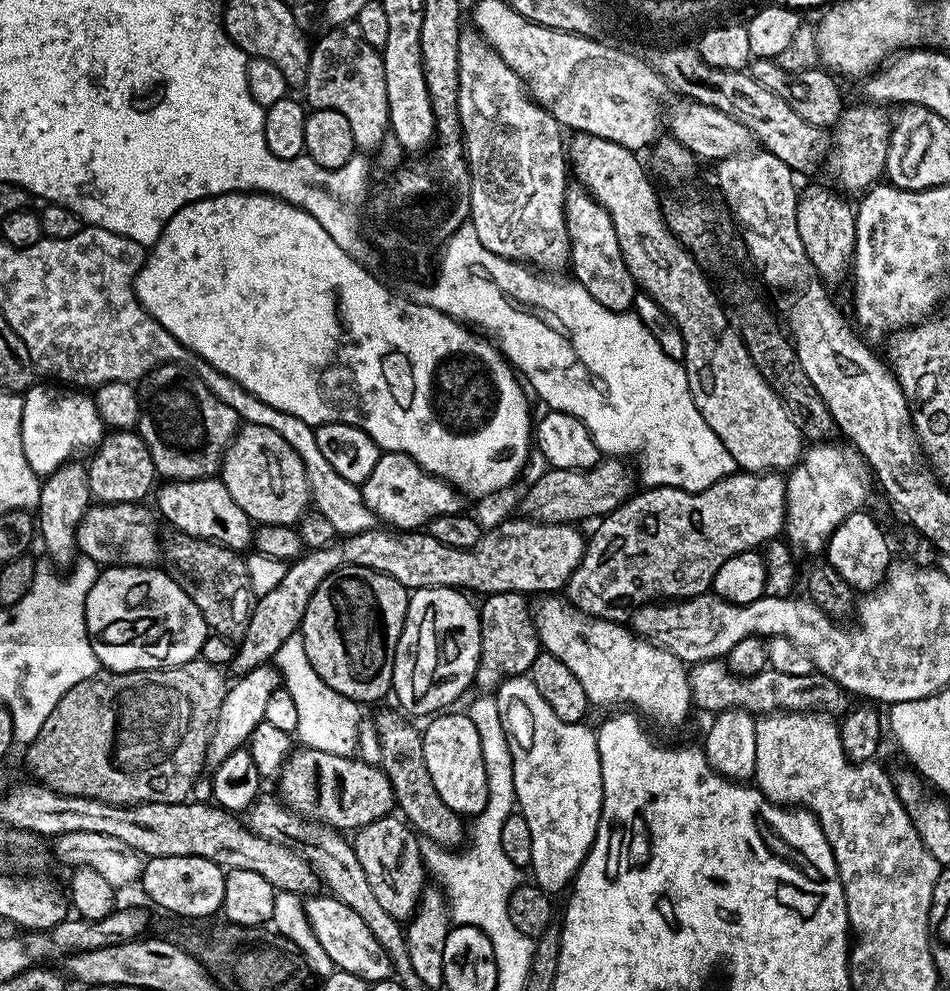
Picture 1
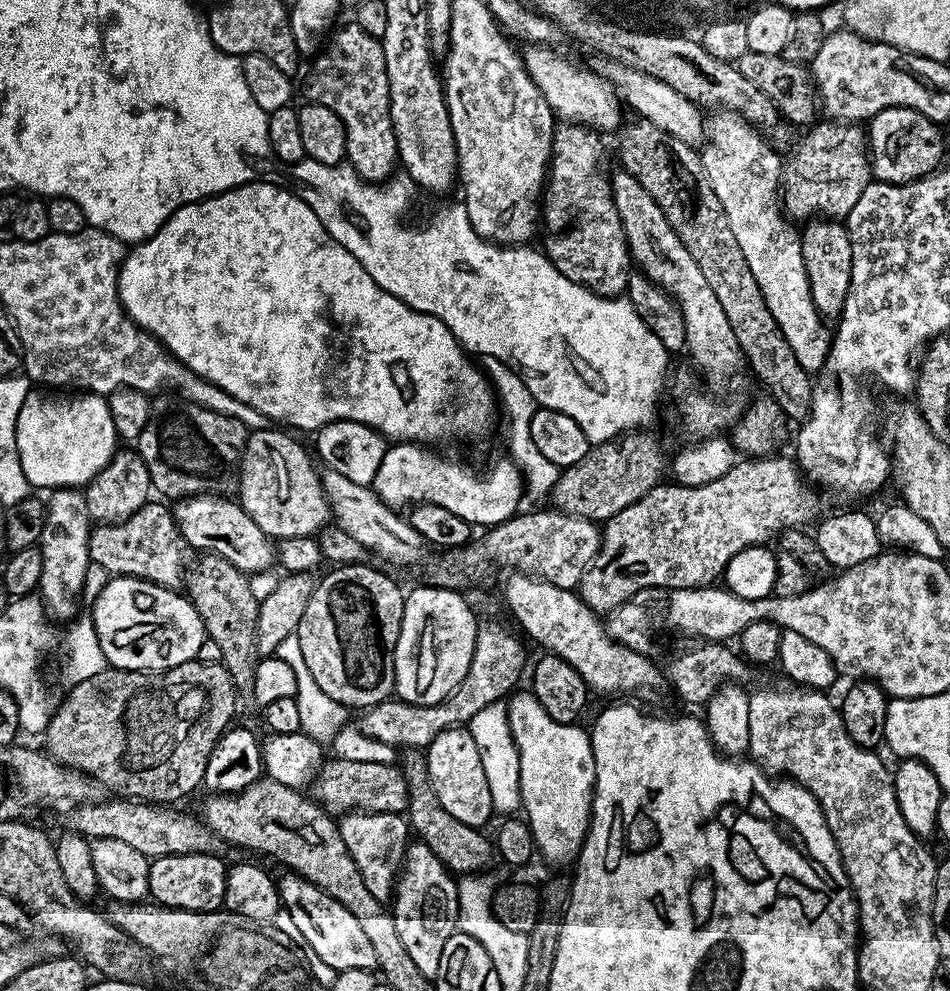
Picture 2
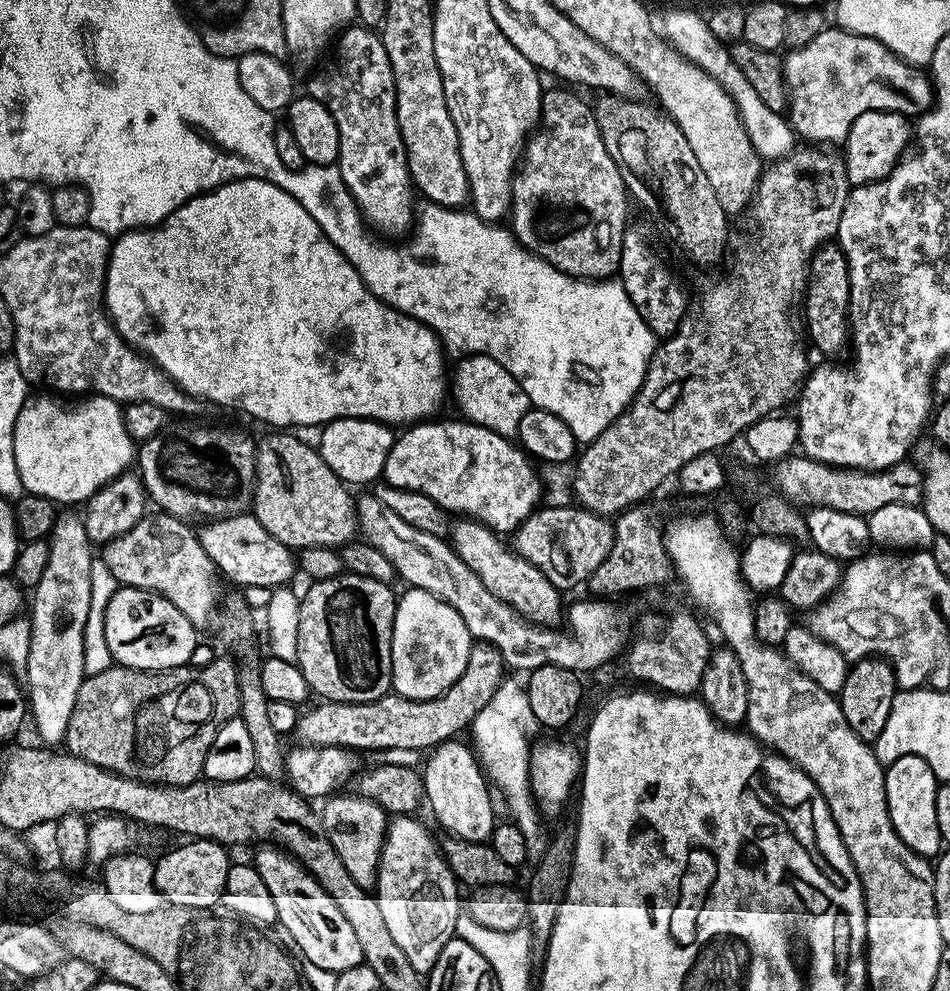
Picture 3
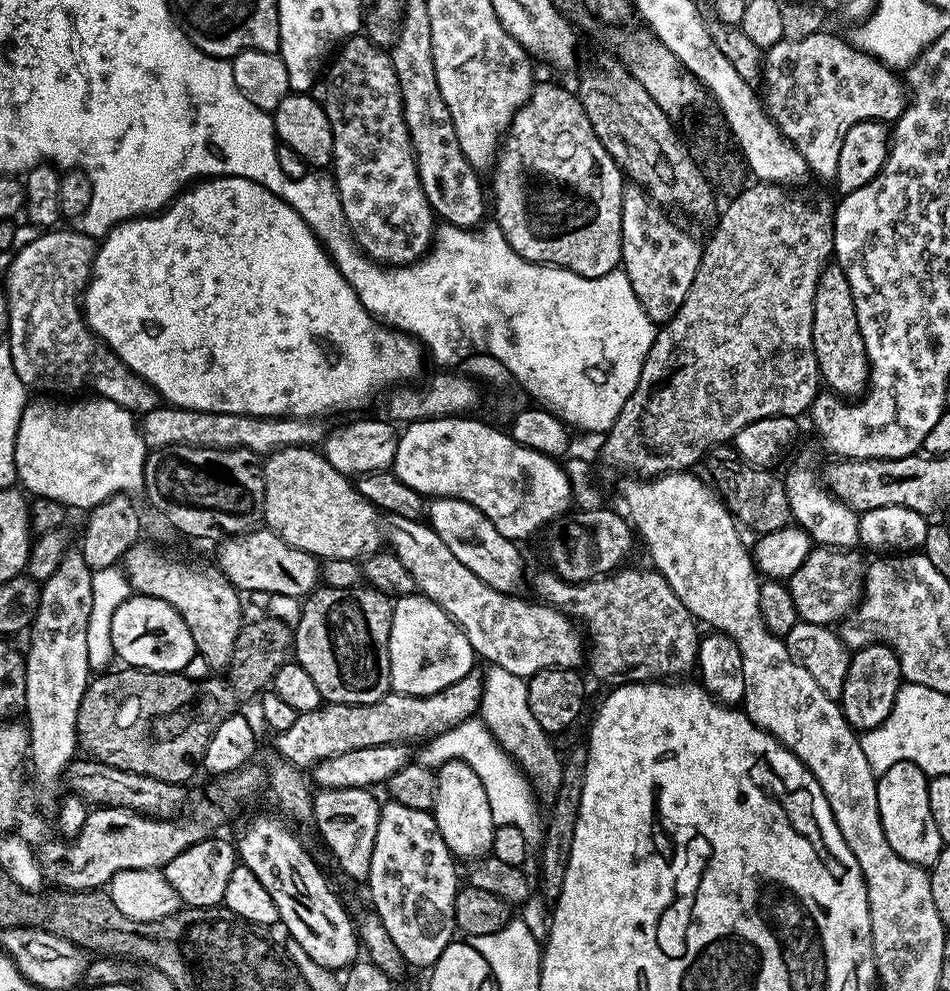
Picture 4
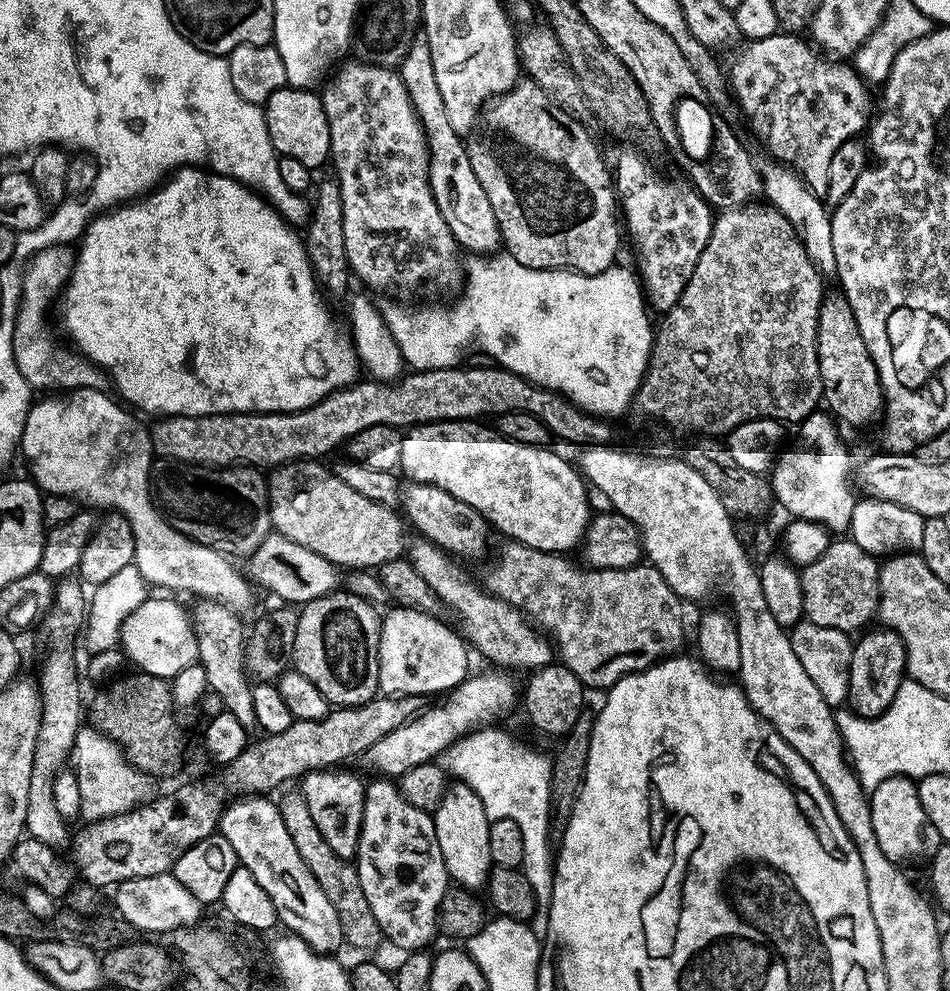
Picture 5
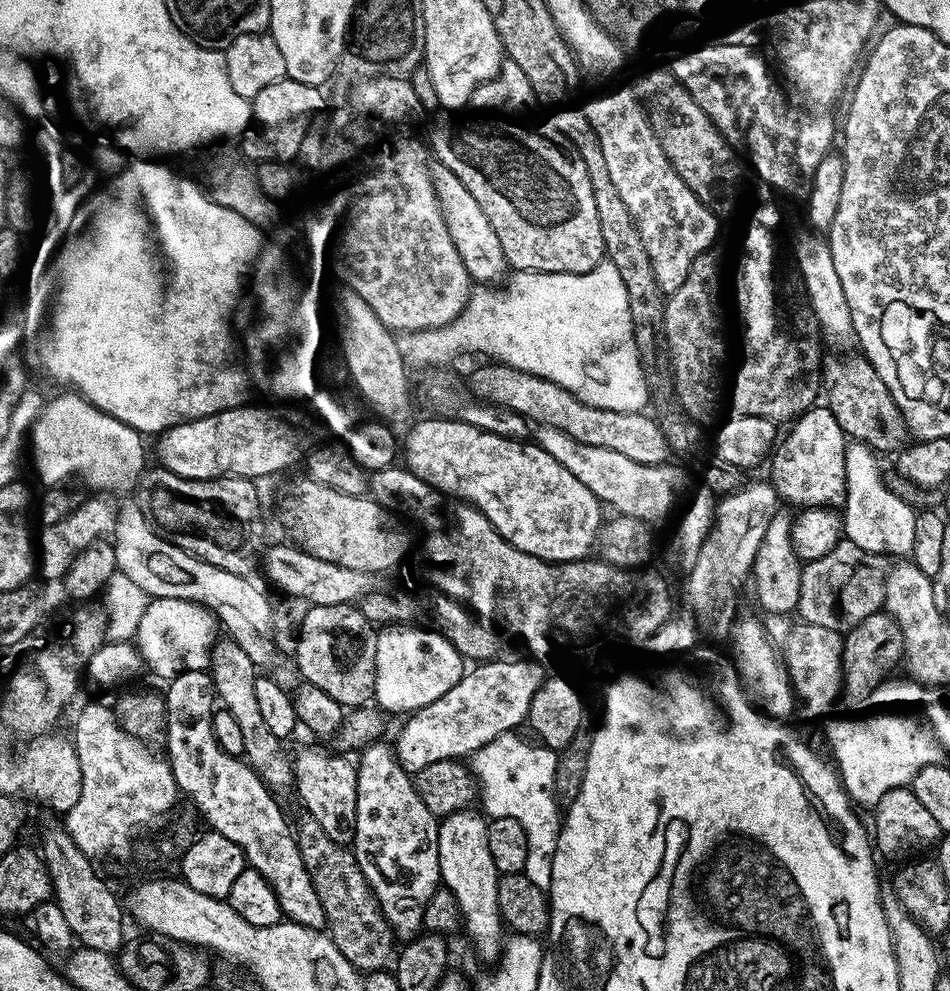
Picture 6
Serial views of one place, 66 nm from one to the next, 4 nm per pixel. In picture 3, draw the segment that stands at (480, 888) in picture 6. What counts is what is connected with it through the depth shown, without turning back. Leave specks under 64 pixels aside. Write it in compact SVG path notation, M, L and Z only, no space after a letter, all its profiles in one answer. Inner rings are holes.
M453 738L431 749L422 768L424 794L427 807L432 807L437 822L445 828L448 836L457 836L459 840L479 844L491 837L498 817L492 809L493 793L490 791L490 780L476 752L469 745L467 748L462 741L463 739Z

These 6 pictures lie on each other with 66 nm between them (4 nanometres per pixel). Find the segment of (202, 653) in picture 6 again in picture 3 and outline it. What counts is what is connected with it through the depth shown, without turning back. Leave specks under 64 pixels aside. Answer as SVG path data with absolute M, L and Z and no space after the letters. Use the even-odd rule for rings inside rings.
M117 587L104 615L106 646L117 665L142 672L163 672L165 668L182 668L198 651L198 630L166 598L141 588Z

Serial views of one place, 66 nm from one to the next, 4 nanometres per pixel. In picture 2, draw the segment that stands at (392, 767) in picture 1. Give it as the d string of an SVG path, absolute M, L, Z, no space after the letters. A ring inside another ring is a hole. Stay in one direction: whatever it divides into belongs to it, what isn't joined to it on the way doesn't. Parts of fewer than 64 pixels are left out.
M409 748L399 757L398 767L406 778L406 786L408 787L406 819L415 839L419 843L430 846L430 850L434 850L436 857L453 874L470 876L483 873L487 869L484 867L491 862L492 856L494 860L493 841L489 837L487 840L481 829L471 828L466 826L464 822L458 822L458 818L447 813L442 802L438 802L438 794L434 794L434 786L428 777L427 755L419 748Z

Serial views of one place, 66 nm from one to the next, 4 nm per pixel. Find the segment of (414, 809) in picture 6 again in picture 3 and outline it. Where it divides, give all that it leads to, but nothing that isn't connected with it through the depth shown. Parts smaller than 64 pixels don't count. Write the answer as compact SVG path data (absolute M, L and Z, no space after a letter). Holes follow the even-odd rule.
M410 815L389 819L374 895L394 942L402 946L410 966L416 972L427 974L434 962L438 962L442 946L456 936L456 924L462 918L462 896L460 900L456 875L444 860L438 840L436 844L431 830L416 819L420 818Z

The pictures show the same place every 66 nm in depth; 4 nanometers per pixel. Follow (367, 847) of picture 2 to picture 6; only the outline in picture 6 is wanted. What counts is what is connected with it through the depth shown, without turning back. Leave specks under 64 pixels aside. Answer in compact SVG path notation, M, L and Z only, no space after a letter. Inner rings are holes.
M300 748L294 752L294 789L300 795L300 800L304 803L303 811L330 834L334 842L347 845L352 838L354 822L356 821L356 764L347 755L335 754L331 756L328 752L319 752L316 748Z

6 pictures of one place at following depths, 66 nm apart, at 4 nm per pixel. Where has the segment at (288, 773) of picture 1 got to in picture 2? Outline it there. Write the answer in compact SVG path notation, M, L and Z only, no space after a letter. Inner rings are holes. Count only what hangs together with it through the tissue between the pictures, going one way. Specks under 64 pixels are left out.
M337 758L321 764L310 784L310 796L329 814L349 812L395 812L404 814L408 810L408 787L406 778L395 763L350 762Z

